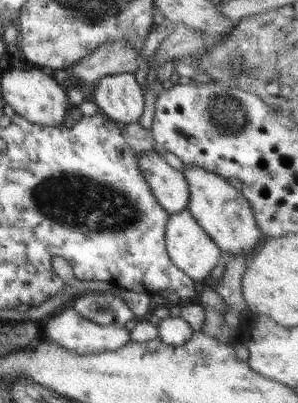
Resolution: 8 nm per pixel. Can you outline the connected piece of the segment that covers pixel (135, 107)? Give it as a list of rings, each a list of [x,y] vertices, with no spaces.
[[[115,73],[99,79],[94,96],[101,113],[115,122],[133,125],[143,115],[145,98],[134,74]]]

